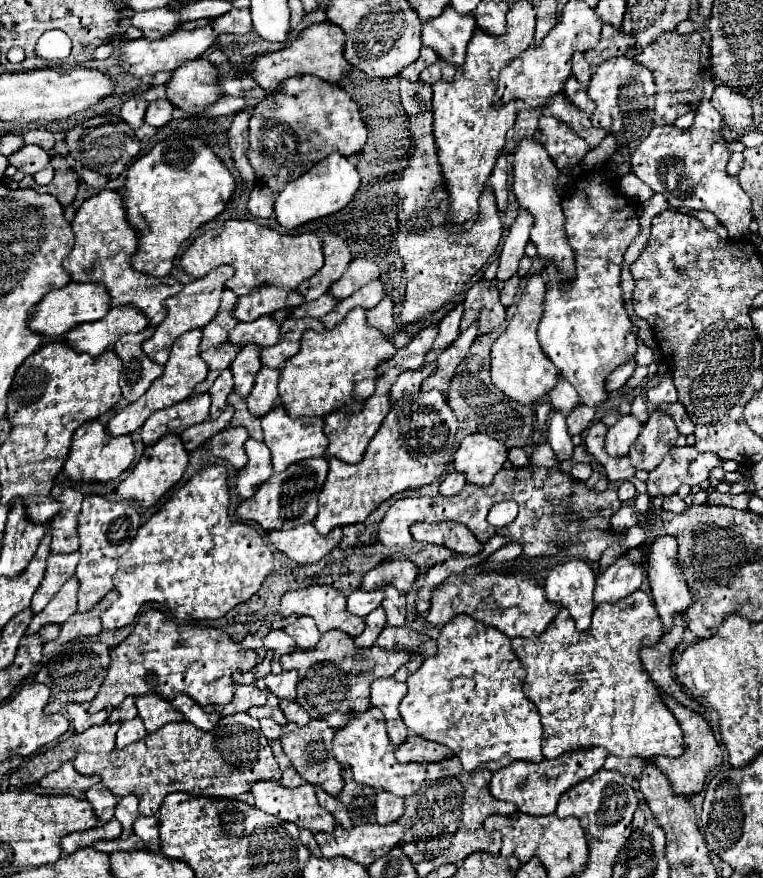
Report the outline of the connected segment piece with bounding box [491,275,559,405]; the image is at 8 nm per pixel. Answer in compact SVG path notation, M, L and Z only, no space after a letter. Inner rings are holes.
M531 275L521 295L521 301L517 305L515 317L507 323L507 329L501 333L501 337L491 347L493 385L501 389L509 399L519 401L521 405L539 403L557 385L557 379L559 379L555 365L549 361L549 357L543 353L537 341L537 327L539 327L539 317L543 315L543 293L545 291L547 291L545 279L541 275Z

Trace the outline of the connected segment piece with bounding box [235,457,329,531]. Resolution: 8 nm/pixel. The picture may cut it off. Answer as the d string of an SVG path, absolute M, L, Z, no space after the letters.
M319 457L319 459L303 459L291 467L287 467L283 473L275 473L269 477L251 499L245 499L235 515L241 521L255 521L263 527L263 531L275 531L275 529L293 529L297 525L311 523L317 515L317 497L319 489L323 487L323 481L327 477L329 463Z

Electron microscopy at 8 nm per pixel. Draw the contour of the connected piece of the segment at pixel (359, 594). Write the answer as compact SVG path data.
M357 589L357 591L353 591L349 595L347 609L349 609L349 613L359 615L361 619L365 619L367 613L371 613L377 607L381 607L381 601L383 601L383 591L381 589L375 589L375 591Z

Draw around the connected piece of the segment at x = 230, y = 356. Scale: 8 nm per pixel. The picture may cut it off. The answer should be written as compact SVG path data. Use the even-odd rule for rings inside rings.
M223 343L223 345L217 345L213 349L207 349L201 353L203 361L209 365L209 375L203 383L199 383L195 387L195 393L207 393L213 385L213 381L221 375L223 369L227 369L231 365L231 361L237 357L237 353L241 351L241 345L235 345L235 343Z

